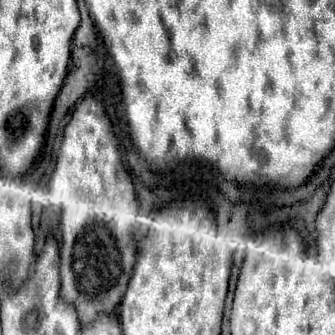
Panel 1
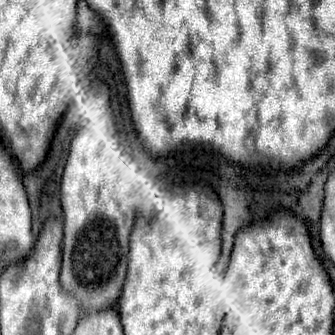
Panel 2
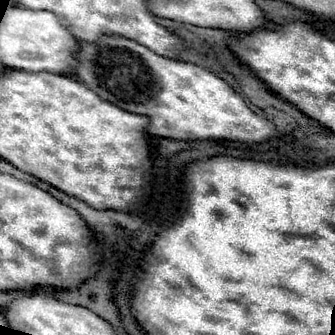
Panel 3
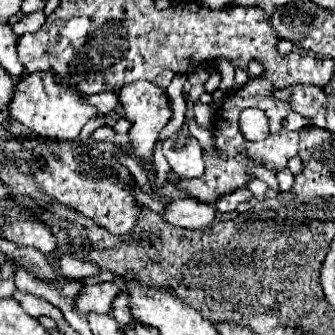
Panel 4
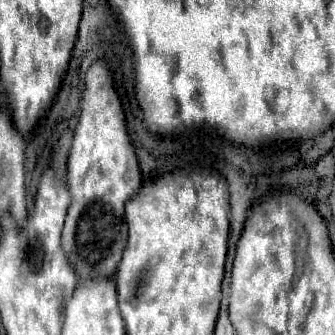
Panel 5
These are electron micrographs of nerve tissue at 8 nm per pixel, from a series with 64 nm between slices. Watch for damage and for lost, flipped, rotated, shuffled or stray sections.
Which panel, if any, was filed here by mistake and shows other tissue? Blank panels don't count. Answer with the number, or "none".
4

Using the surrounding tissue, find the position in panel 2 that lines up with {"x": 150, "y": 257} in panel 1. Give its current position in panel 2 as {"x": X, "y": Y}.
{"x": 148, "y": 261}

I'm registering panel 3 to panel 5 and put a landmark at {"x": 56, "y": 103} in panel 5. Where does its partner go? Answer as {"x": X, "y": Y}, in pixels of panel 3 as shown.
{"x": 266, "y": 84}

